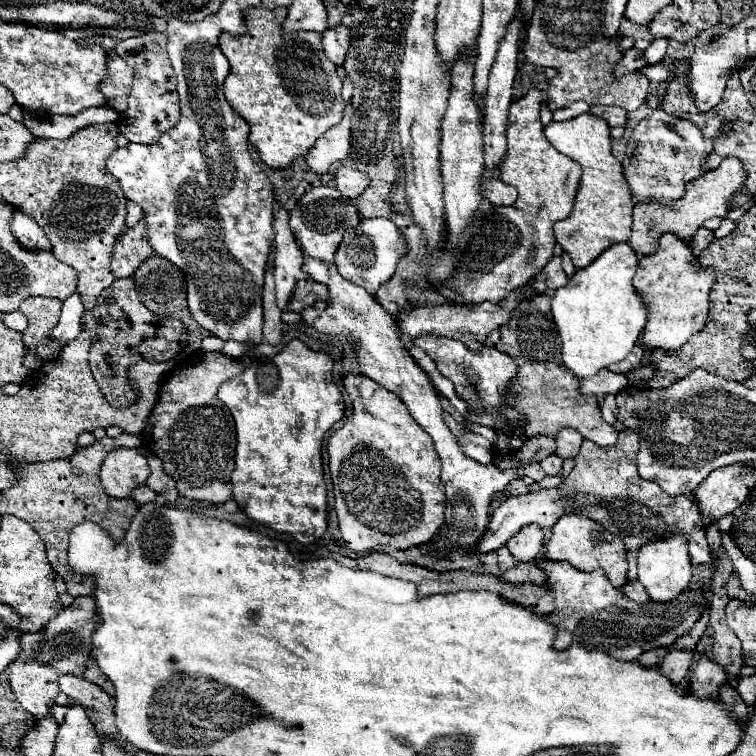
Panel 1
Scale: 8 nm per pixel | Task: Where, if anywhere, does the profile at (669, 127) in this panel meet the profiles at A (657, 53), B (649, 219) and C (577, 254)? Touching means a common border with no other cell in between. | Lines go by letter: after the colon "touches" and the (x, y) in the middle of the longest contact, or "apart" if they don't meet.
A: apart
B: touches (672, 201)
C: touches (628, 185)

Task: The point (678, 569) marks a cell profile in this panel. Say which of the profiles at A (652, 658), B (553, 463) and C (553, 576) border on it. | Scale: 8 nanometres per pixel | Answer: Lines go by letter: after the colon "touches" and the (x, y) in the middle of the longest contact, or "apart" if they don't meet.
A: apart
B: apart
C: touches (673, 600)

